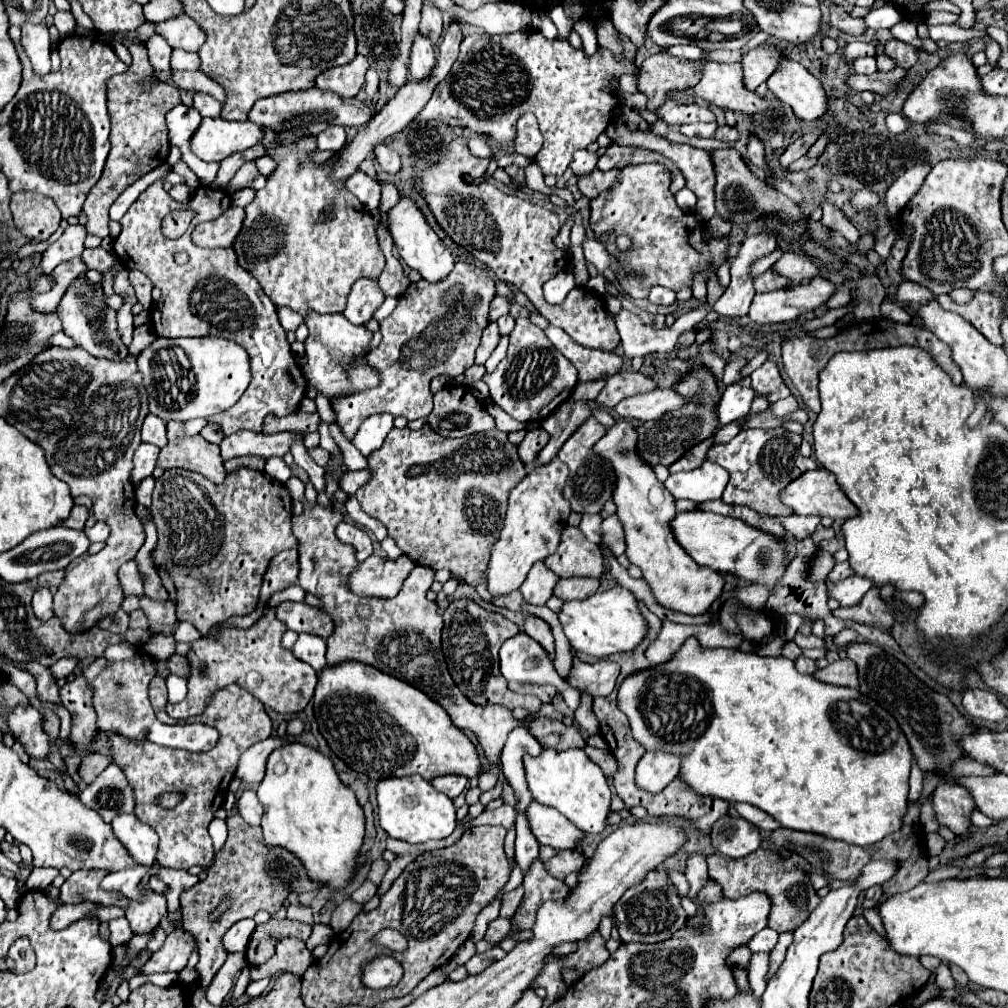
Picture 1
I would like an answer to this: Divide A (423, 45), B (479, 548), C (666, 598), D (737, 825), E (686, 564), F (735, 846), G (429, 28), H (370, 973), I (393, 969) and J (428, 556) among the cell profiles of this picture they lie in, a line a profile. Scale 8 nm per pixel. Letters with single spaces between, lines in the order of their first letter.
A
B J
C E
D F
G
H I

